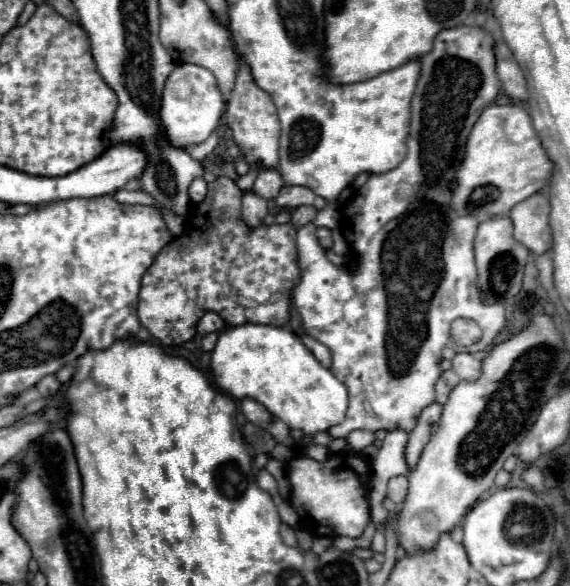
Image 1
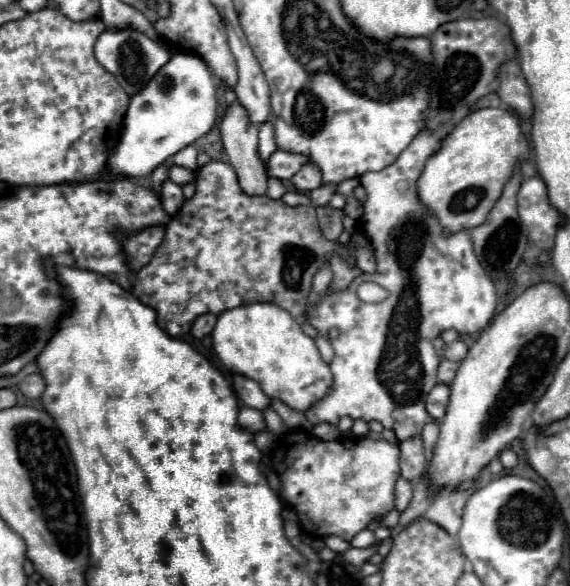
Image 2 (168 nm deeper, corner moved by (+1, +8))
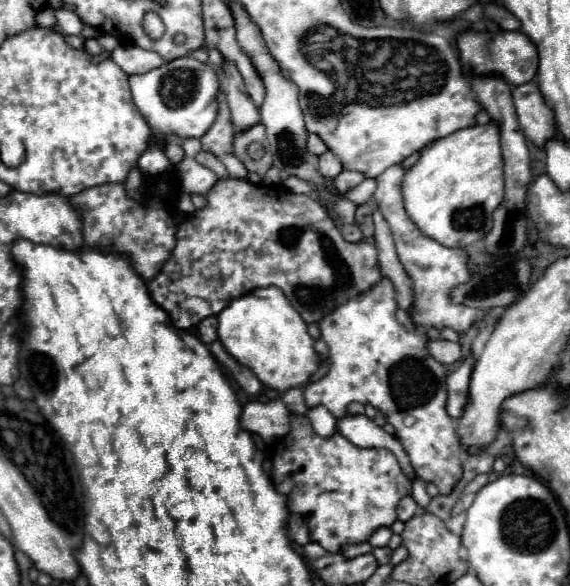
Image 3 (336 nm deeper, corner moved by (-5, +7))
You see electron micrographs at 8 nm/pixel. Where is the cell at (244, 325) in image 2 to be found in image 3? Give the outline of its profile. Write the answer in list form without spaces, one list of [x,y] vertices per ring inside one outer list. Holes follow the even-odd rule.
[[[267,286],[267,288],[257,288],[245,296],[233,298],[227,308],[223,308],[217,314],[219,326],[219,340],[223,344],[223,348],[239,362],[243,362],[247,368],[251,368],[255,372],[255,376],[263,382],[263,386],[285,392],[289,388],[297,388],[309,382],[311,374],[319,368],[321,360],[313,348],[313,338],[307,332],[307,324],[303,322],[303,318],[299,318],[299,312],[291,306],[291,302],[287,300],[287,296],[277,288],[277,286]]]

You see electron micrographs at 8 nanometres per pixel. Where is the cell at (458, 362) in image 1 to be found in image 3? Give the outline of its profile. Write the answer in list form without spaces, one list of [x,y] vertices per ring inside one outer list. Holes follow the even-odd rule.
[[[441,338],[429,340],[427,350],[431,358],[435,358],[439,364],[445,364],[445,366],[451,366],[461,360],[461,346],[457,342],[447,342]]]

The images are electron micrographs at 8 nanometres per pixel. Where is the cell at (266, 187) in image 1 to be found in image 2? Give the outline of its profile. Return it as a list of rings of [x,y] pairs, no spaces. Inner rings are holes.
[[[275,151],[269,161],[265,163],[267,175],[275,177],[279,181],[289,181],[293,173],[297,173],[305,165],[305,157],[295,155],[295,153],[285,153],[285,151]]]

